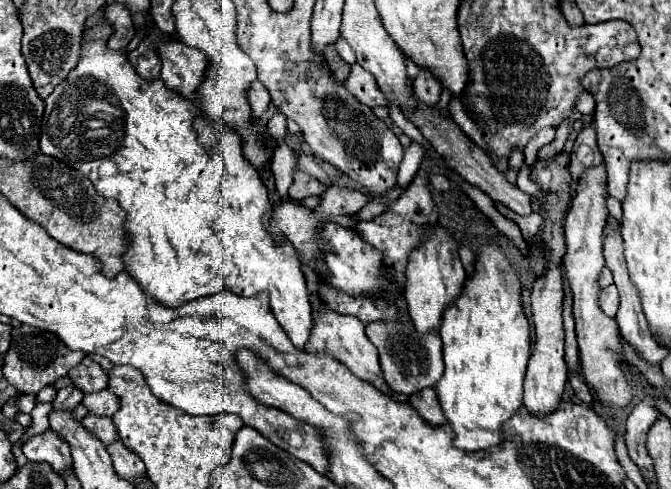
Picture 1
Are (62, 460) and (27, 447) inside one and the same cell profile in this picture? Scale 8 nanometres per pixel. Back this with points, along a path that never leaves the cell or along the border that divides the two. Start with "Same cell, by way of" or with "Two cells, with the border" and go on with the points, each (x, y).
Same cell, by way of (31, 454), (28, 450)

